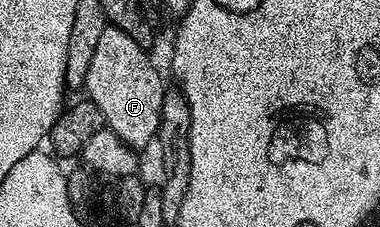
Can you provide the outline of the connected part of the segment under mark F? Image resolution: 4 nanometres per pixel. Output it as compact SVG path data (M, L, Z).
M105 24L94 46L94 59L90 59L90 71L86 71L83 87L87 100L92 101L98 111L102 111L105 126L136 151L157 140L166 90L155 63L148 56L149 50L140 47L124 30Z

